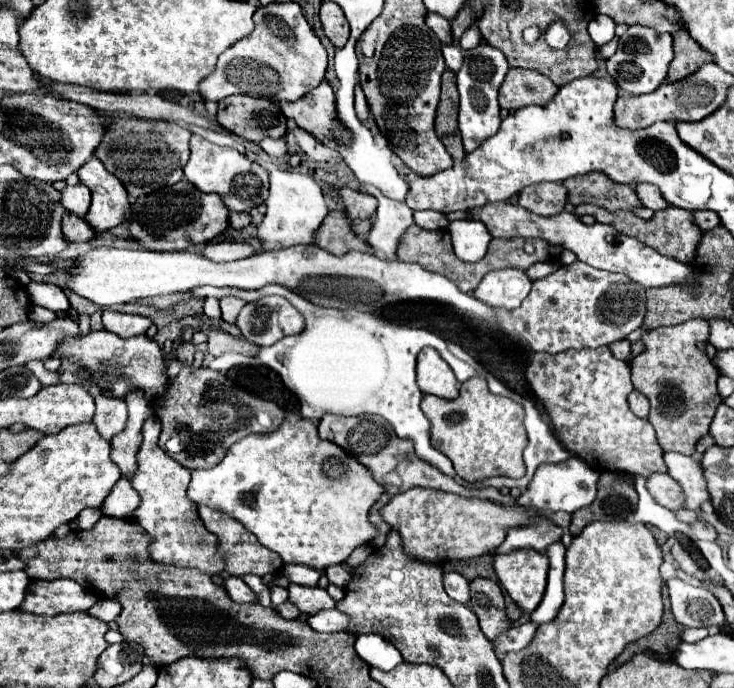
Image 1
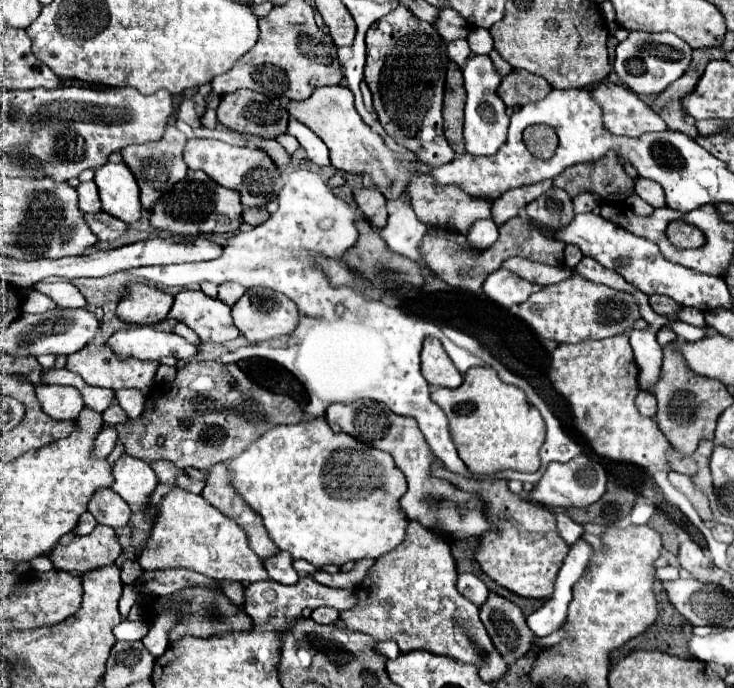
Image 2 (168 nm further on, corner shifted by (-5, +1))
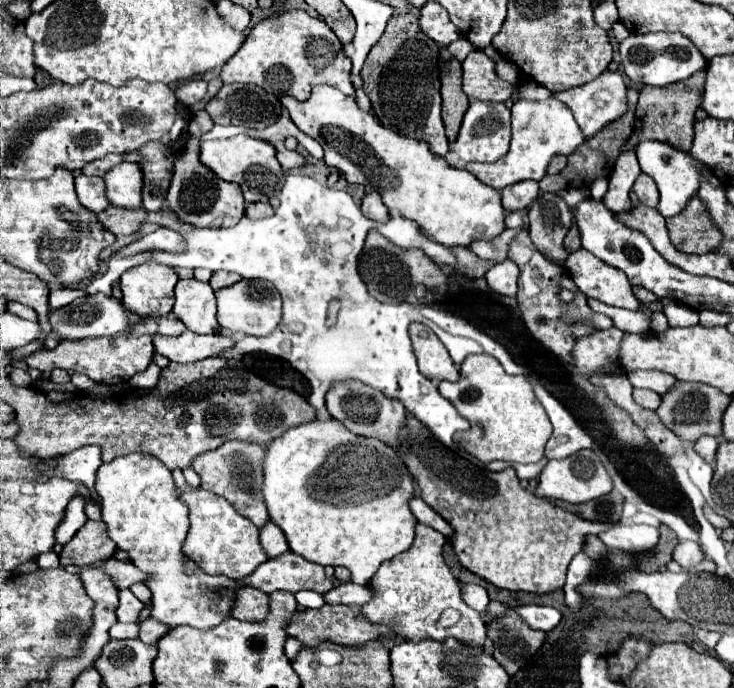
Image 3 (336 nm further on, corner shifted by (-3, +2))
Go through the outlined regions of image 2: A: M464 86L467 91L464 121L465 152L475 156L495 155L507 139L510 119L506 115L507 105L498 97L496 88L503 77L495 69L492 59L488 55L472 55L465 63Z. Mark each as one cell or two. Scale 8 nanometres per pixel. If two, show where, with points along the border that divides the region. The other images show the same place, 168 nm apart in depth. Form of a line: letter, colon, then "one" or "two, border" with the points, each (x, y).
A: one

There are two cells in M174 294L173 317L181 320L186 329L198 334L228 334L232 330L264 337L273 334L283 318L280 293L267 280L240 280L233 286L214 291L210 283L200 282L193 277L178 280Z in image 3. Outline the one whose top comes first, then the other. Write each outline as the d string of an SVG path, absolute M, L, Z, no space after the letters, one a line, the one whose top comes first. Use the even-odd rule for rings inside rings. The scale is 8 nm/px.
M194 277L188 280L178 280L174 294L175 304L172 315L181 320L186 329L198 334L228 334L227 329L224 329L220 322L217 321L217 300L210 283L200 282Z
M240 280L233 286L215 291L217 321L232 332L244 332L250 336L264 337L273 334L282 322L283 303L280 293L267 280Z

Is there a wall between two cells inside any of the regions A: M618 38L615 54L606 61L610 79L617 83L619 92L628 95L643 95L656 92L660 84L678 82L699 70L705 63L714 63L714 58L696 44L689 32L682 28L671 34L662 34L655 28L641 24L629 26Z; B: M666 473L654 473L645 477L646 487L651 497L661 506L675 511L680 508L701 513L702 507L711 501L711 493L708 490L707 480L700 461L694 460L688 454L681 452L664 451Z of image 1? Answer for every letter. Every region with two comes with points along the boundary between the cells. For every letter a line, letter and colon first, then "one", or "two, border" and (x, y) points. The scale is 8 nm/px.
A: two, border (672, 35), (673, 57), (668, 64), (666, 80)
B: two, border (665, 473), (678, 484), (683, 496), (684, 506)

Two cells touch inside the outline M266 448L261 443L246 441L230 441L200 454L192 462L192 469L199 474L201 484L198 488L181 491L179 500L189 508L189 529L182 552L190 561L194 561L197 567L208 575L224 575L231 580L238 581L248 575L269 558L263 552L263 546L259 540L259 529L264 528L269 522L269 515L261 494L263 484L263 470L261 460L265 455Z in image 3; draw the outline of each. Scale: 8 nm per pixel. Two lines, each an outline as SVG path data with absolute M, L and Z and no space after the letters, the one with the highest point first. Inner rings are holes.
M230 441L200 454L192 462L192 469L199 474L200 488L214 492L225 498L238 514L245 516L256 528L262 529L269 522L269 515L261 494L263 484L263 470L261 460L265 455L266 448L261 443L246 441Z
M189 487L181 491L179 500L189 508L189 529L181 550L205 574L224 575L238 581L269 560L260 544L259 528L238 514L225 498L200 487Z

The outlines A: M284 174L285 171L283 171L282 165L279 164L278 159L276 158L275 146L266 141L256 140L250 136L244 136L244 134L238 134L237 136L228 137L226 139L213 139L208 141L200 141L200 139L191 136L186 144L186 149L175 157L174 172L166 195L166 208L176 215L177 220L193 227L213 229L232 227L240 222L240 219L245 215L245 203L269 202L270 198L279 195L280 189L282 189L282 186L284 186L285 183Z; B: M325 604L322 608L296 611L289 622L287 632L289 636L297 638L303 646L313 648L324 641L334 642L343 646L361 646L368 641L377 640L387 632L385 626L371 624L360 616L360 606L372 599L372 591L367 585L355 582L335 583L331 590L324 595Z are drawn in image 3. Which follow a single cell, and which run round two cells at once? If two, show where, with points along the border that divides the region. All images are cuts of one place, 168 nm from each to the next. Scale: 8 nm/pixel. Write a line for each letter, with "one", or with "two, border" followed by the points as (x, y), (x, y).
A: two, border (201, 141), (198, 145), (198, 158), (223, 179), (235, 182), (239, 186), (245, 202)
B: two, border (325, 604), (342, 604), (359, 606)

